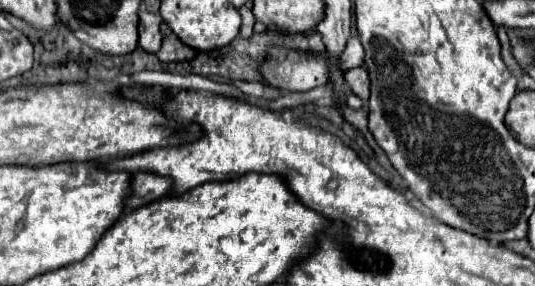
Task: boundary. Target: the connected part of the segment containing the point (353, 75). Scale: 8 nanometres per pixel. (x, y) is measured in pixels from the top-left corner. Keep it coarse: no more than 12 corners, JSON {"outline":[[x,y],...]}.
{"outline":[[365,66],[345,72],[351,92],[363,102],[369,98],[369,74]]}

